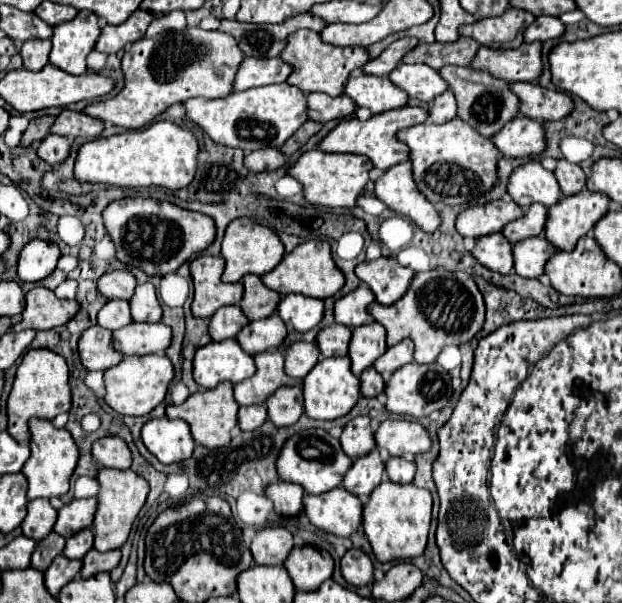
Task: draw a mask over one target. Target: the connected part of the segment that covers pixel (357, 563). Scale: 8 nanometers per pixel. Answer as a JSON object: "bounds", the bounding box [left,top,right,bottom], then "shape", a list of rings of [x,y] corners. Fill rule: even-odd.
{"bounds":[341,549,373,587],"shape":[[[349,549],[343,555],[341,573],[353,587],[365,587],[373,583],[373,563],[361,549]]]}

